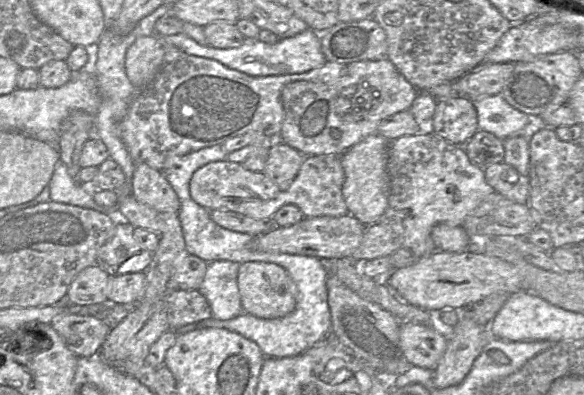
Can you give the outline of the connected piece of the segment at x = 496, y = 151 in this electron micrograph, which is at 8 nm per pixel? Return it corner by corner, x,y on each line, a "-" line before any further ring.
480,129
468,141
465,153
471,163
483,171
490,165
504,162
502,140

